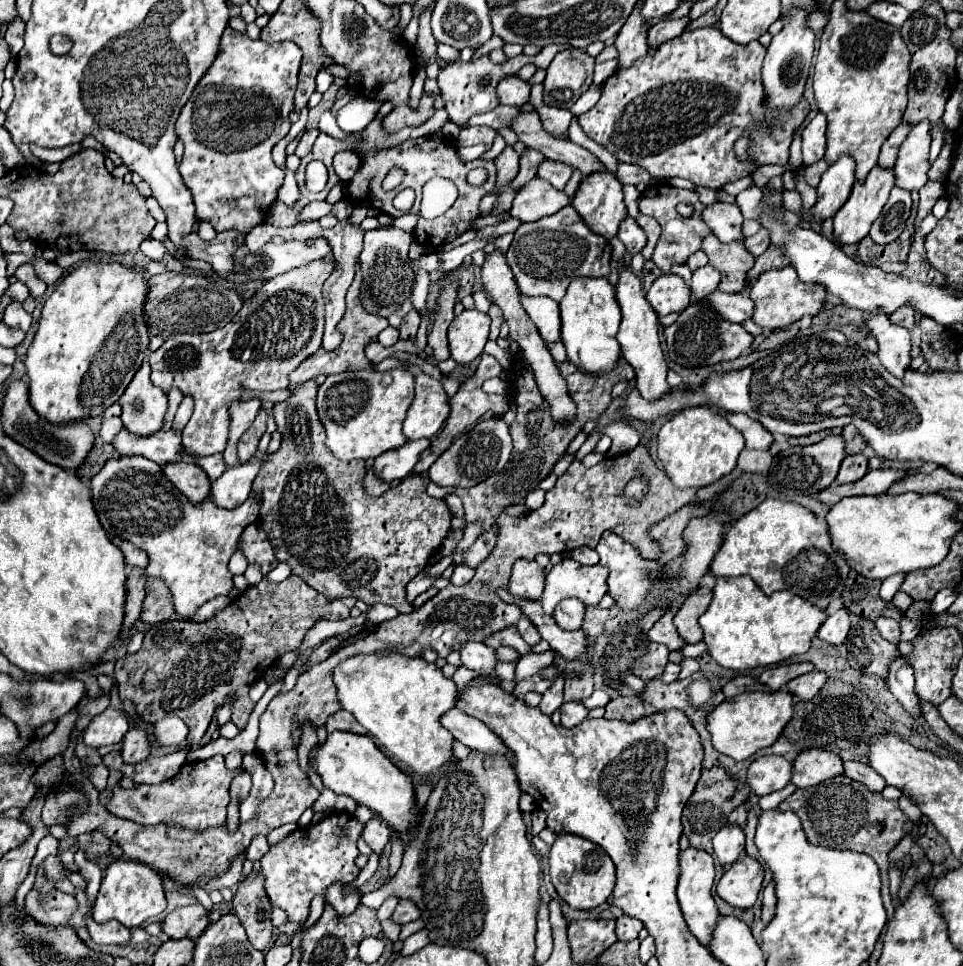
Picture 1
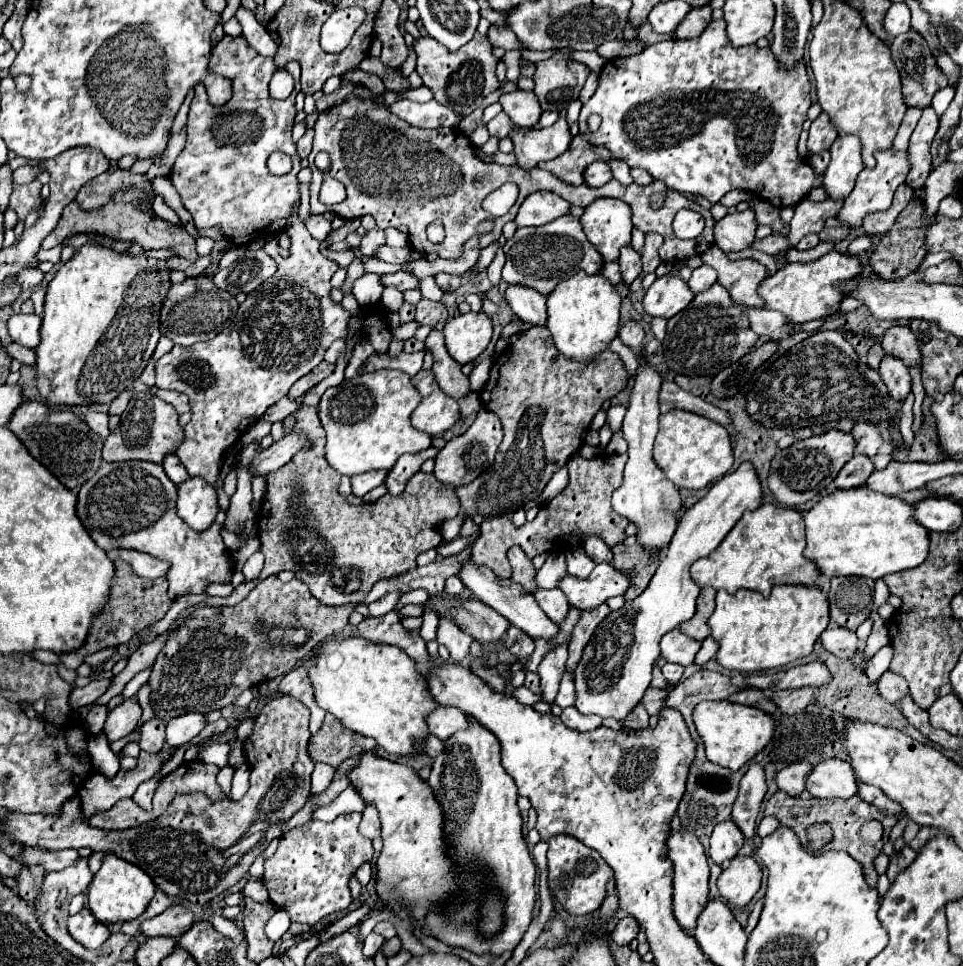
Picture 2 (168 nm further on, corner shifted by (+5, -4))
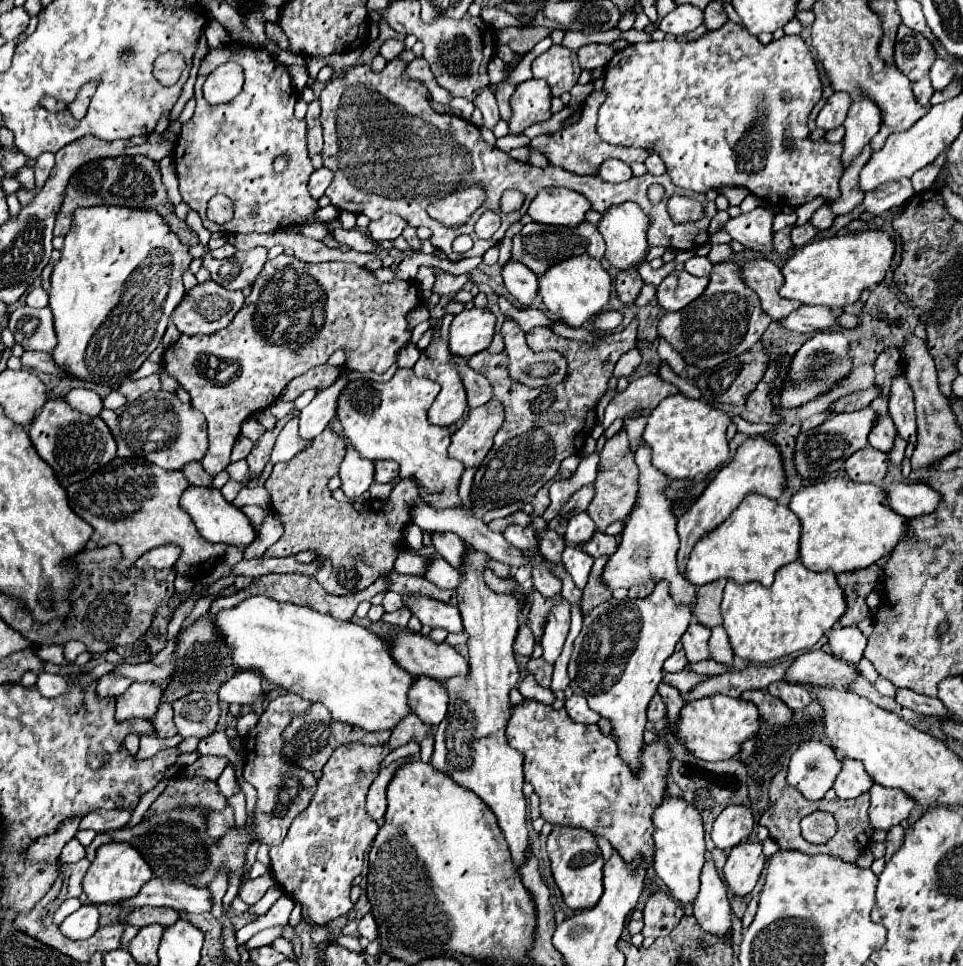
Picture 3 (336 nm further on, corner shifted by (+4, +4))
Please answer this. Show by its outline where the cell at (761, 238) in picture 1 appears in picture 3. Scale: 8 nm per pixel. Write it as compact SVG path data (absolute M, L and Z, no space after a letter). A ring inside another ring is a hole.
M805 223L805 225L801 225L801 227L793 227L793 233L791 233L791 243L793 243L795 247L801 247L801 245L809 243L815 235L817 235L817 231L813 229L813 225Z

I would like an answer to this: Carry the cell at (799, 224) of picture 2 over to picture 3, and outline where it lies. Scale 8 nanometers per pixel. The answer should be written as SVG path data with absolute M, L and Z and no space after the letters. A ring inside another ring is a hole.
M867 145L867 147L863 149L863 153L853 161L853 165L843 173L841 183L839 183L839 187L841 187L841 197L827 203L829 209L831 209L835 215L847 215L847 213L851 213L857 205L861 205L863 193L859 191L857 179L859 179L859 171L863 169L863 165L867 163L869 157L871 157L871 149L869 149L869 145Z

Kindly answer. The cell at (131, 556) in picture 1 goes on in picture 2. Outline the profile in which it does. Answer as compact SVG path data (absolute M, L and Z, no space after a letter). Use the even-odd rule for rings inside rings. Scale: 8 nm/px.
M120 549L118 551L118 557L124 559L126 563L130 563L132 571L138 575L138 577L144 577L144 579L158 579L158 577L164 577L168 573L168 565L166 561L160 561L152 555L144 555L140 551L128 551L128 549Z

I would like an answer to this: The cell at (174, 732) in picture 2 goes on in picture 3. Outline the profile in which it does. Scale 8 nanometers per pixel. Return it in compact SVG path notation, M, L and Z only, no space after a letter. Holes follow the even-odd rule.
M189 693L185 699L173 703L175 727L181 737L207 737L215 731L219 721L217 693Z

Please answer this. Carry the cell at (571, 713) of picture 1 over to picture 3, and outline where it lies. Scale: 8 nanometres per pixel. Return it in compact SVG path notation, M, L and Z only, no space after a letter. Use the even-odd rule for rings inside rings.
M573 695L571 699L567 699L567 701L565 701L565 709L567 709L569 717L571 717L573 721L577 721L577 723L591 725L591 723L597 723L597 721L601 719L599 713L591 711L591 709L587 707L585 697L581 697L581 695Z

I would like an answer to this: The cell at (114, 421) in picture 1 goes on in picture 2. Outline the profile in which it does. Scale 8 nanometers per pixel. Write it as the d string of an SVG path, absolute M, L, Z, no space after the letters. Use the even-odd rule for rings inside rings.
M88 411L84 415L84 421L90 425L92 431L96 431L102 437L108 437L108 415L100 411Z

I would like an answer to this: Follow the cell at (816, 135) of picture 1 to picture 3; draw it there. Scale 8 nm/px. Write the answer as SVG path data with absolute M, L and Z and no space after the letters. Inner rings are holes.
M833 93L833 95L827 99L825 107L819 111L817 119L815 119L817 127L829 131L829 129L835 129L835 127L843 125L849 107L851 107L849 95L845 95L845 93Z

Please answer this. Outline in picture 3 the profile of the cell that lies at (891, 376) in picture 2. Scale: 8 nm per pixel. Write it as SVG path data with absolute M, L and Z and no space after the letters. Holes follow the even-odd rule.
M903 373L893 377L891 383L891 397L889 397L889 413L897 427L897 433L905 441L915 441L915 403L911 387Z

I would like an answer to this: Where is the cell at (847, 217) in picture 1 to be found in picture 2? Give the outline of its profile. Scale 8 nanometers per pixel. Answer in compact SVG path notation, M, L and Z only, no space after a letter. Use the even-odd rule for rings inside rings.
M884 149L884 151L876 151L876 167L872 169L864 169L858 179L856 179L856 187L854 191L846 197L844 207L838 215L840 221L848 223L850 227L862 227L862 217L866 213L874 213L874 211L884 211L890 207L894 191L898 189L898 185L902 185L906 181L906 175L910 171L910 161L908 161L908 151L896 151L896 149Z

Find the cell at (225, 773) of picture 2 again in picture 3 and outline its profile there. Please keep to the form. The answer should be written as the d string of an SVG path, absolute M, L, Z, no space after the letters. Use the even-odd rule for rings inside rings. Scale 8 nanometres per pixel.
M239 787L239 791L233 793L233 795L227 799L227 803L233 807L235 825L243 827L243 823L245 823L245 819L247 819L247 815L245 815L245 793L243 793L243 789Z

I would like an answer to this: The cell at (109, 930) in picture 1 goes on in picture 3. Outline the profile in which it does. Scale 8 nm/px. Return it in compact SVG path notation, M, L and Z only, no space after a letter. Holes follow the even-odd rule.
M81 905L59 925L61 933L69 939L89 939L97 931L97 927L99 927L99 911L95 905Z

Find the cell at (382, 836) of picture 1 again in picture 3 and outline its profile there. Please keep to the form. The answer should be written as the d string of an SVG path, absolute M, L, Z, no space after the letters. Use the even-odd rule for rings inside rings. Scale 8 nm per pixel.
M411 757L399 759L399 761L395 761L393 765L389 765L387 769L381 769L379 775L377 775L377 779L371 783L369 793L367 793L367 813L369 813L369 817L373 817L375 821L381 821L383 815L385 815L385 809L387 809L387 799L385 799L387 783L391 781L393 771L395 771L399 765L403 765L405 761L411 761Z

